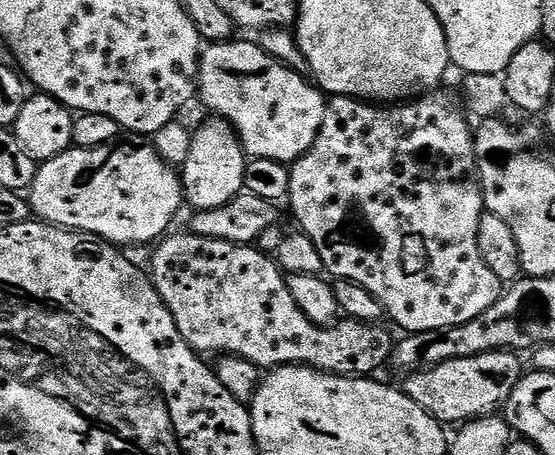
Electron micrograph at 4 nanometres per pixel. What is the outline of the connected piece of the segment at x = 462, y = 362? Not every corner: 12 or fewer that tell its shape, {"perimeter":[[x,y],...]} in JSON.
{"perimeter":[[514,351],[445,361],[401,389],[444,425],[502,412],[525,367]]}

